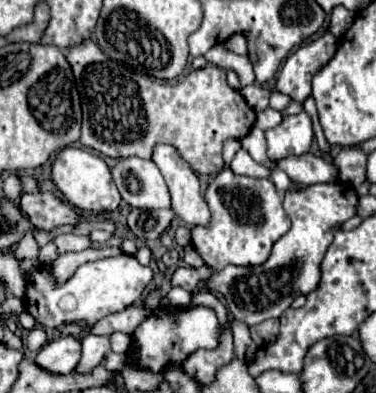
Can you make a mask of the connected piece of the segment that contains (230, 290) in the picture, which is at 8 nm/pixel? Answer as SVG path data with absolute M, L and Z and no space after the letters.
M343 183L309 185L305 191L287 191L283 207L291 219L291 229L283 235L271 251L271 257L257 267L229 265L205 283L205 289L219 291L227 299L227 309L233 319L247 323L249 327L279 317L291 307L297 295L309 295L317 289L321 279L321 261L327 247L333 241L335 231L357 213L357 191Z

